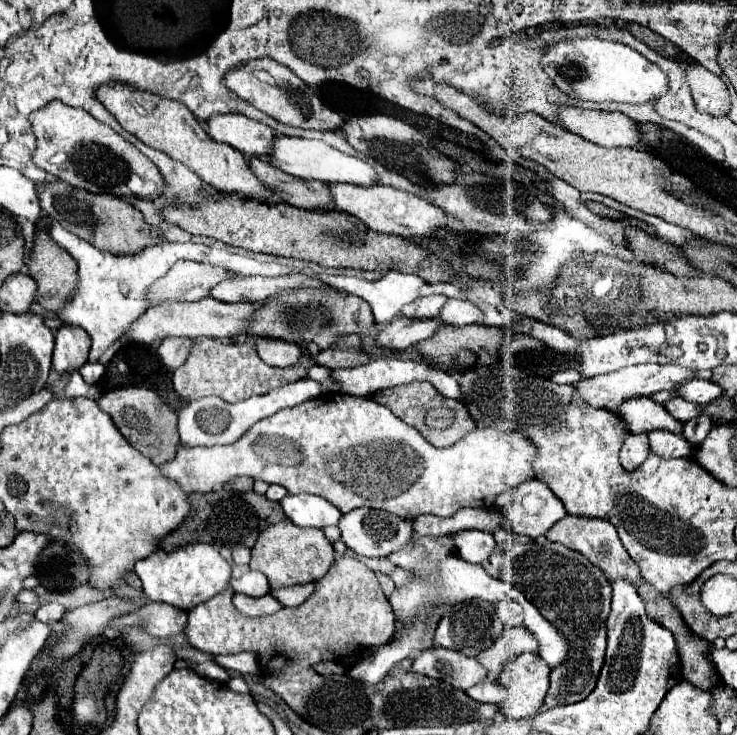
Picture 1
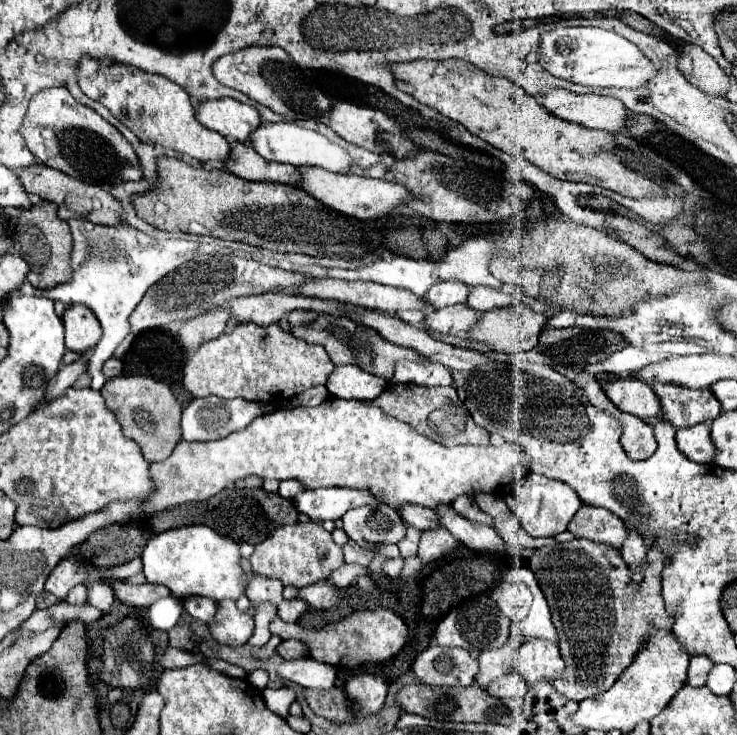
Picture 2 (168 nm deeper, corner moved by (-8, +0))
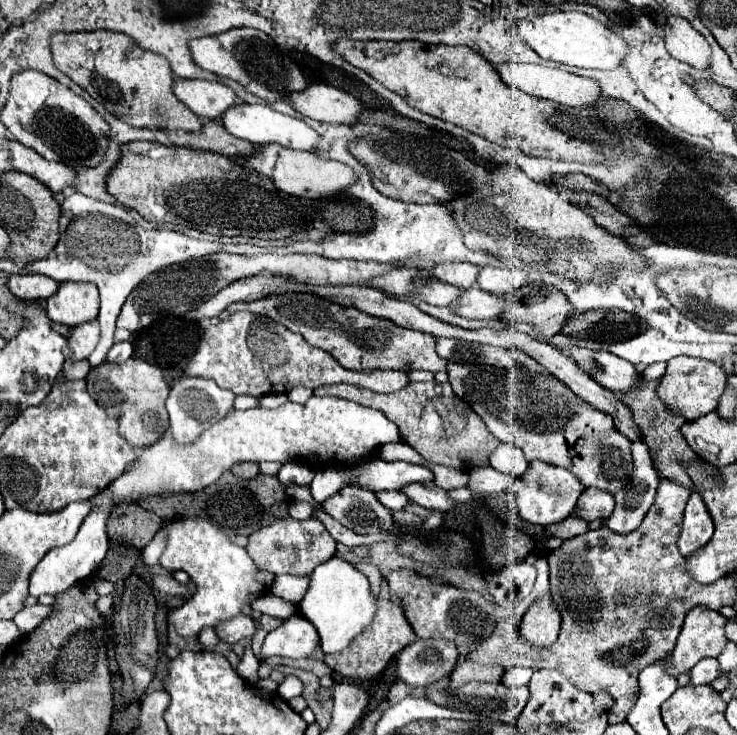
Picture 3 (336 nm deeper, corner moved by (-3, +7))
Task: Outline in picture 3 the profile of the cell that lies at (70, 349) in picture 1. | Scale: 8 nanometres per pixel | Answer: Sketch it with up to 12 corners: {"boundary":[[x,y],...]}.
{"boundary":[[61,283],[47,299],[51,321],[67,327],[95,321],[93,283]]}

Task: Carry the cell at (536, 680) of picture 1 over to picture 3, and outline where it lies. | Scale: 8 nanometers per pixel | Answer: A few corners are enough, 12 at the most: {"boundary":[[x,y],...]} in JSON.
{"boundary":[[549,595],[531,605],[521,637],[551,647],[559,635],[559,611]]}

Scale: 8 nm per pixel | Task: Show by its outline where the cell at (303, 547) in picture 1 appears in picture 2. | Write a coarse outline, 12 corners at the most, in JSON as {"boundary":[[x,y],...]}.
{"boundary":[[318,522],[280,526],[252,570],[304,588],[344,562]]}

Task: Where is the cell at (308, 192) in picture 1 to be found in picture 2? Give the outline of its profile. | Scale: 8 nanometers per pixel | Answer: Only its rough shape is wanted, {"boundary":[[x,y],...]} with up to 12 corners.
{"boundary":[[234,142],[224,166],[244,180],[296,184],[290,164],[266,162],[250,144]]}

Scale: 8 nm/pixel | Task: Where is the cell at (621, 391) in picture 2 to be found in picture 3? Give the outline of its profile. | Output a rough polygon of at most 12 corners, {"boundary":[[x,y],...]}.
{"boundary":[[569,347],[585,373],[613,393],[629,393],[639,371],[607,351]]}

